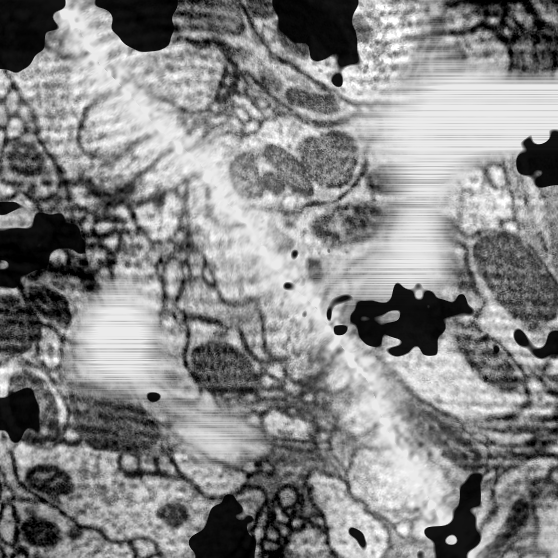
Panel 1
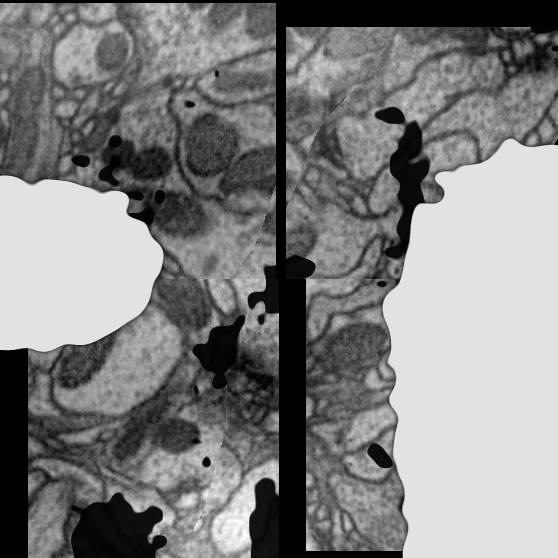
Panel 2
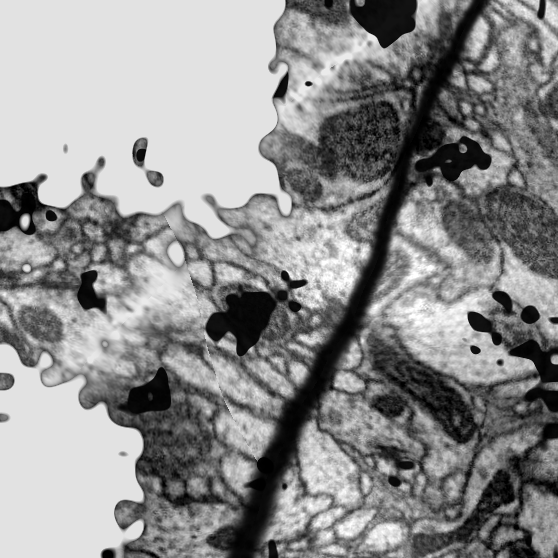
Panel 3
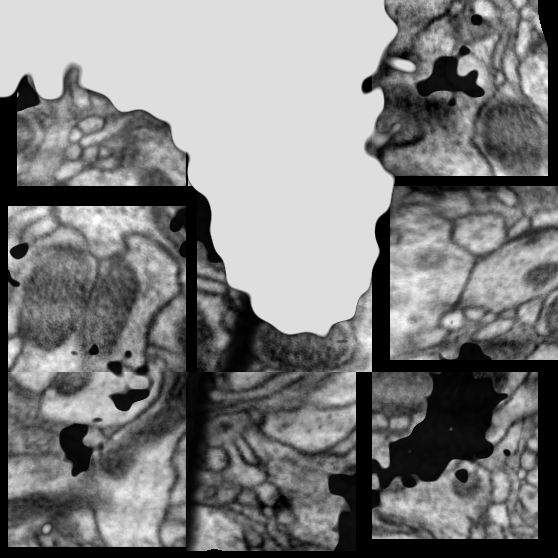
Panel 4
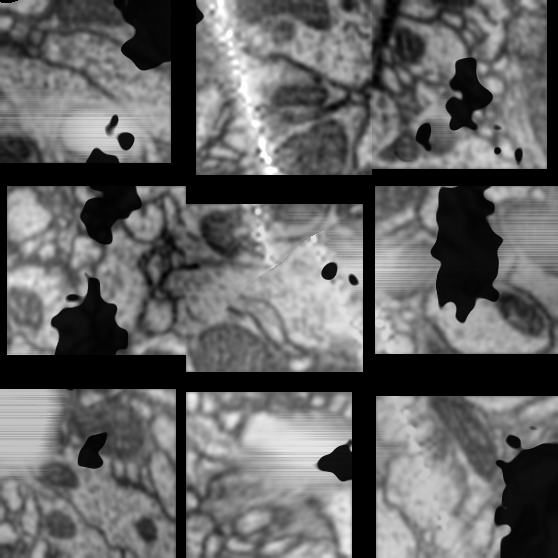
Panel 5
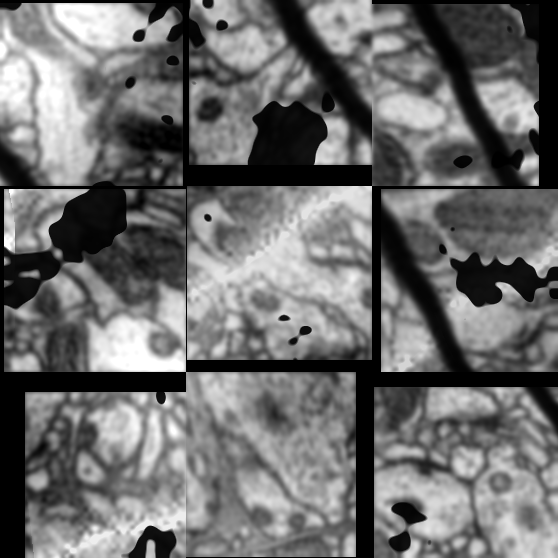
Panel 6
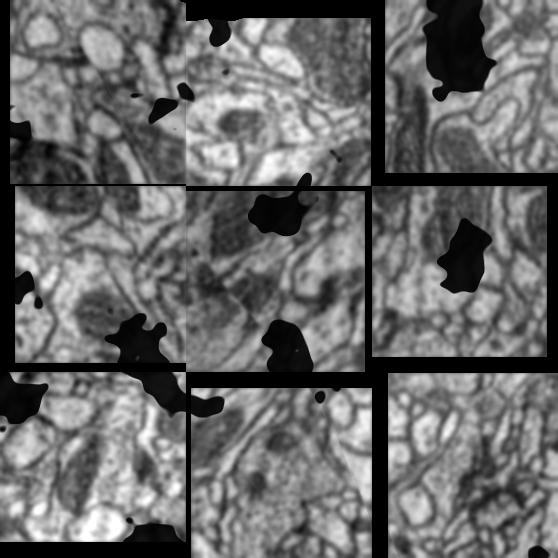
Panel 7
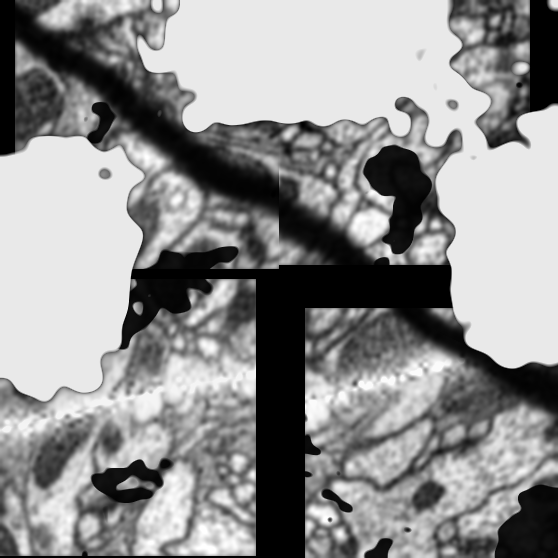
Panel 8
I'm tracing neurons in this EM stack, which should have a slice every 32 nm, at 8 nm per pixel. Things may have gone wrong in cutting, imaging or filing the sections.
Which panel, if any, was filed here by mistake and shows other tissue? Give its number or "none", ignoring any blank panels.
7

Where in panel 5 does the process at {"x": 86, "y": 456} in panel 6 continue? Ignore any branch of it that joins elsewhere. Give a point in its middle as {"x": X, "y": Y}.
{"x": 426, "y": 93}

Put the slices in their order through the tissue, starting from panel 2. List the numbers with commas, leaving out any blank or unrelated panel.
2, 1, 5, 3, 8, 4, 6

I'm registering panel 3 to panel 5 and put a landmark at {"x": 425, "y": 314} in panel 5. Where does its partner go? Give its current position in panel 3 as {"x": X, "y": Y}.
{"x": 380, "y": 323}

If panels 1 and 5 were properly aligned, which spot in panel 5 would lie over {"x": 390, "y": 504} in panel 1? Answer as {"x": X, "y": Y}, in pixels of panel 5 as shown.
{"x": 419, "y": 512}

